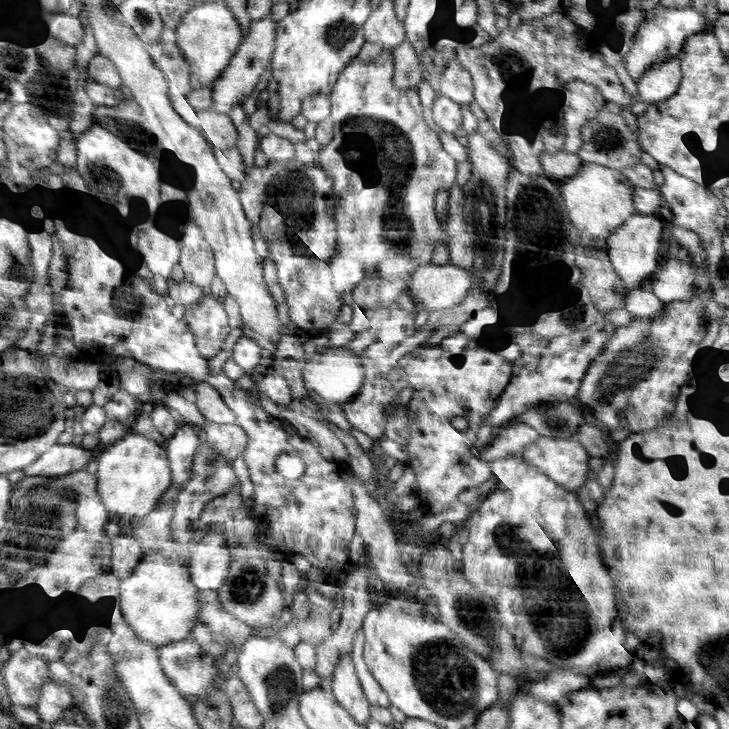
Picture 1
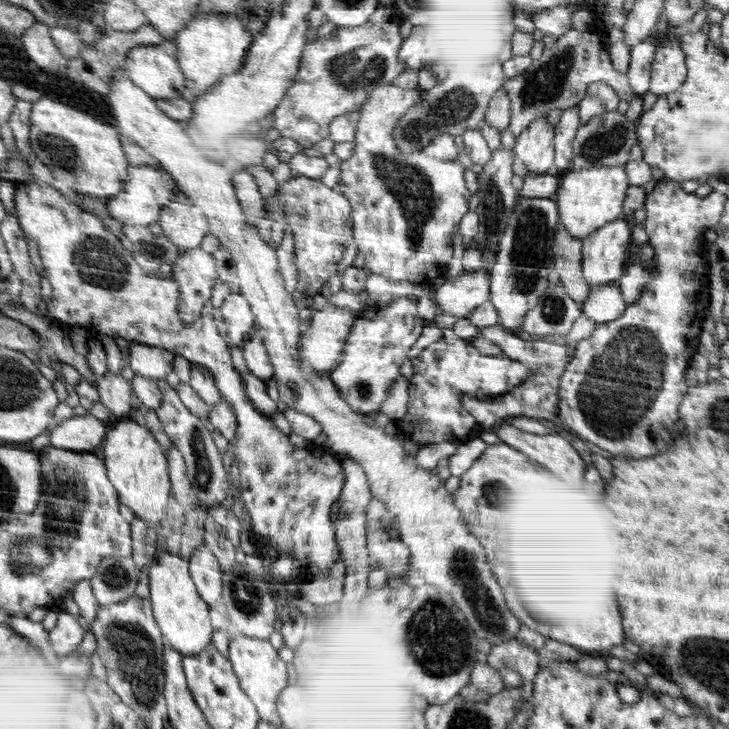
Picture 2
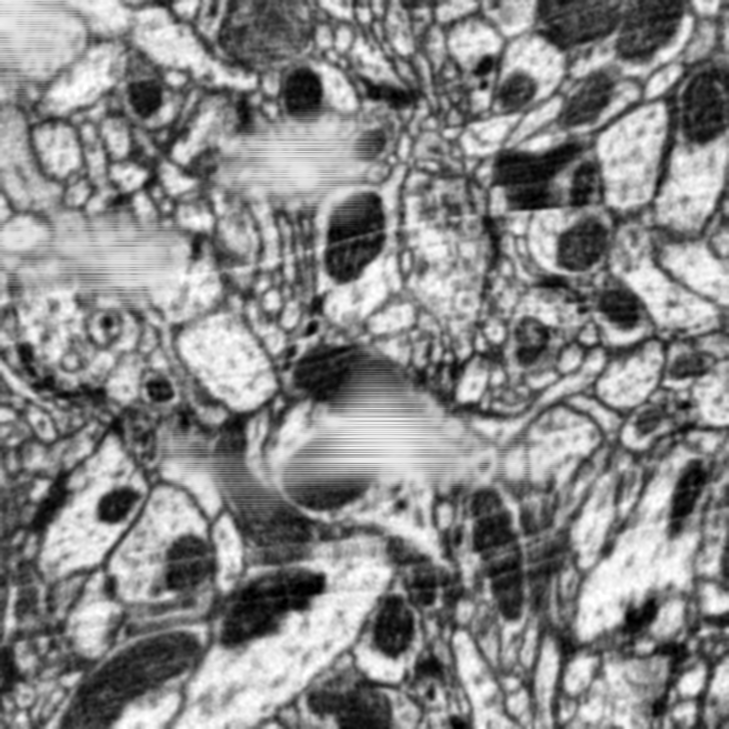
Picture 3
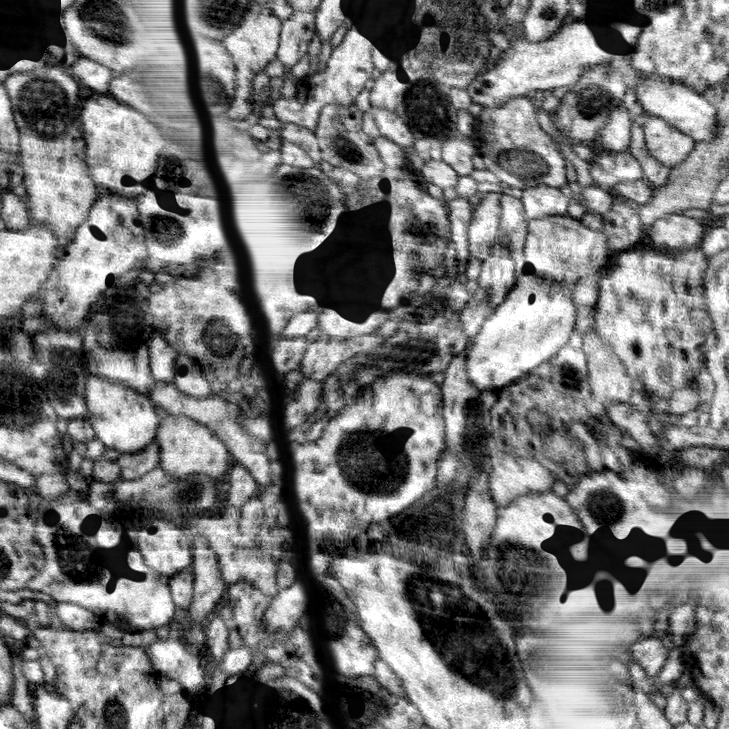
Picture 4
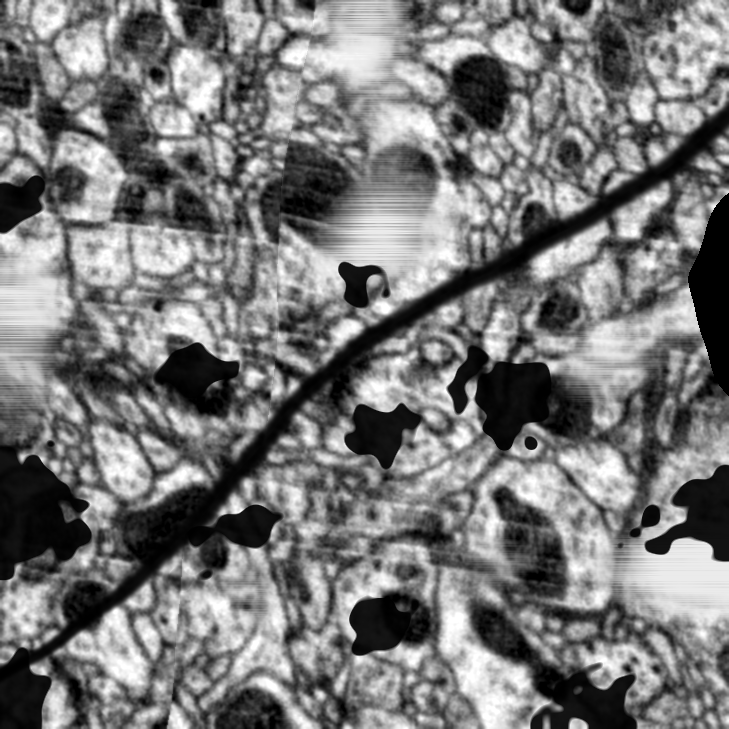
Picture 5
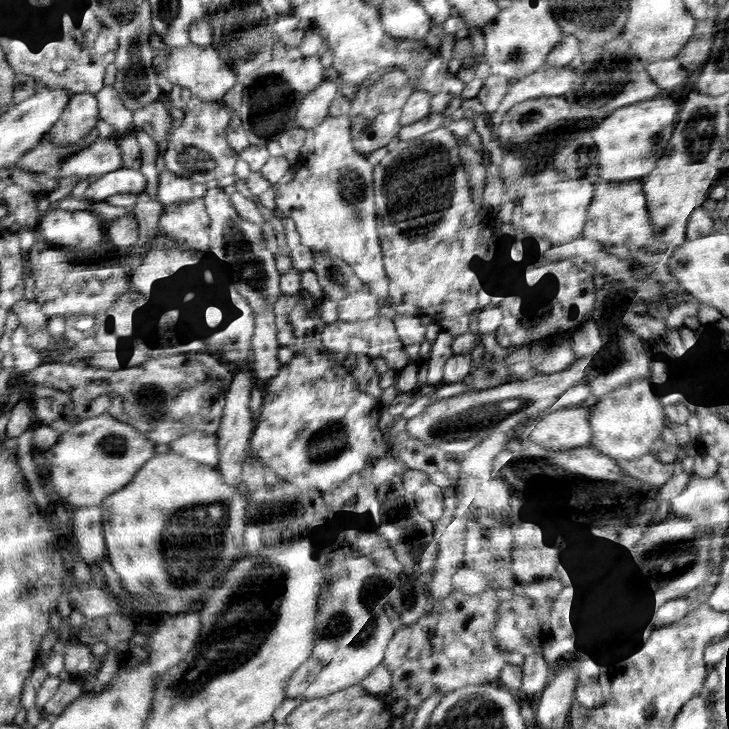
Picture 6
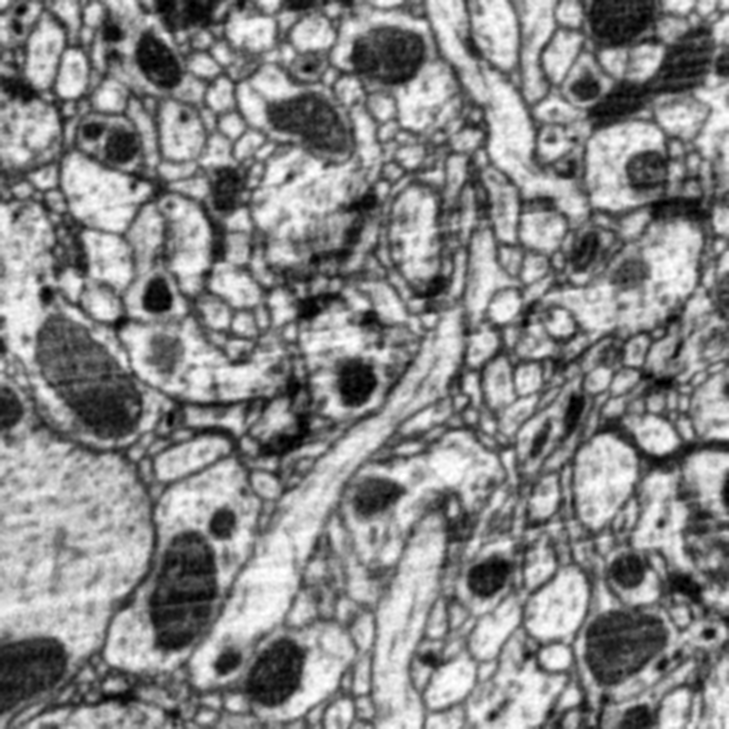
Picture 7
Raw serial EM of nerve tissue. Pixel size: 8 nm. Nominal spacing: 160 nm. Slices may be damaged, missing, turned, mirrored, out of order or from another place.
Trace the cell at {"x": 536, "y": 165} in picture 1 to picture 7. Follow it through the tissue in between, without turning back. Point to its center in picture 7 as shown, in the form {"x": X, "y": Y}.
{"x": 180, "y": 134}

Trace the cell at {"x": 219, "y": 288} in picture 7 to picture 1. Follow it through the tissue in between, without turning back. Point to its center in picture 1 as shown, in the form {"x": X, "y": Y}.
{"x": 437, "y": 288}

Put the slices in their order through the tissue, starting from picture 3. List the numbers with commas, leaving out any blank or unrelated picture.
3, 4, 6, 5, 1, 2, 7

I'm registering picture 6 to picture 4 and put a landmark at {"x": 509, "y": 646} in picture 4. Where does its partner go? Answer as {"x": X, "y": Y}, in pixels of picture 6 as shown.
{"x": 209, "y": 617}

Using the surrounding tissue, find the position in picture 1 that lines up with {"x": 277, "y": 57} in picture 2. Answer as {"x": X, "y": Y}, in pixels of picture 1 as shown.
{"x": 267, "y": 29}

